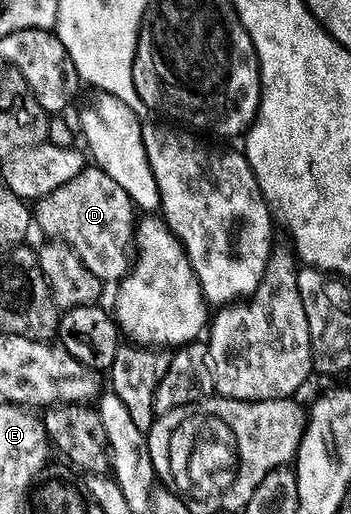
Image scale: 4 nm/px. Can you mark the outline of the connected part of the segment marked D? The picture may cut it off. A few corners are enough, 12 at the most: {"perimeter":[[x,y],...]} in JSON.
{"perimeter":[[87,166],[33,205],[103,282],[135,255],[124,186]]}

